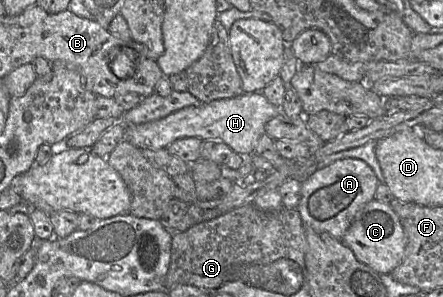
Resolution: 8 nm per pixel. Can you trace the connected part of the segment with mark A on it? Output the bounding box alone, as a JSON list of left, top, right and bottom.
[296,159,380,240]

